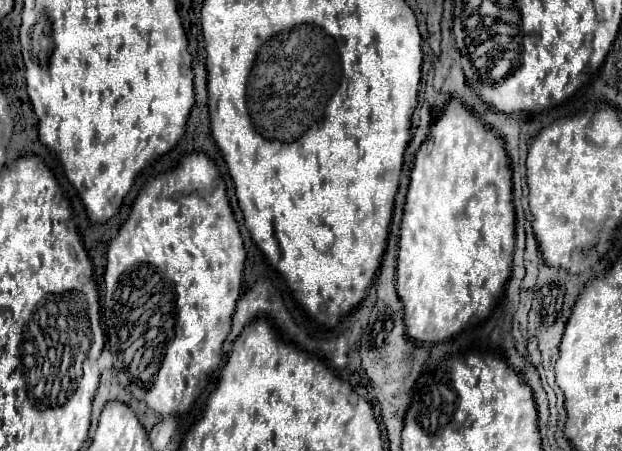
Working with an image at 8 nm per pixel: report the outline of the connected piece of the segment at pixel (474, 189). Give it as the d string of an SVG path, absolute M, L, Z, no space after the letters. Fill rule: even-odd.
M449 100L441 116L433 122L431 132L423 146L419 148L415 156L415 164L411 170L411 182L407 190L407 202L405 202L405 212L401 220L401 232L399 232L399 254L397 254L397 294L403 302L403 322L405 322L405 332L411 340L423 342L423 344L439 344L445 342L457 334L461 334L465 328L471 324L483 322L489 318L489 314L495 310L497 300L501 298L507 280L511 278L511 266L513 266L513 250L515 250L515 208L513 208L513 182L511 182L511 166L509 166L509 156L505 152L503 140L495 136L489 128L481 124L477 116L471 114L469 108L465 108L463 102L459 100Z

